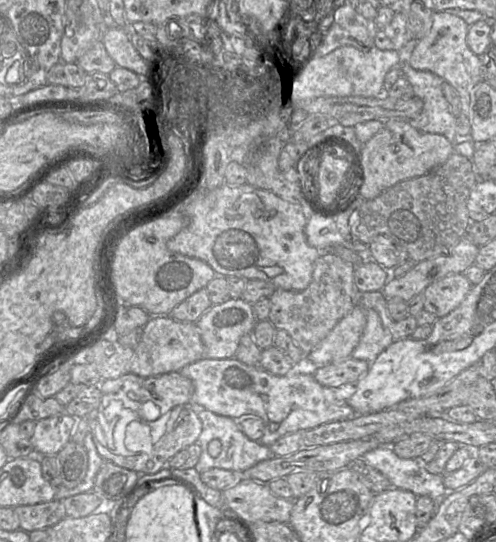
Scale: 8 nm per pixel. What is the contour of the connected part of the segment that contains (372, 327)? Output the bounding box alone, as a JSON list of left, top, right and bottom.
[351,309,394,364]

